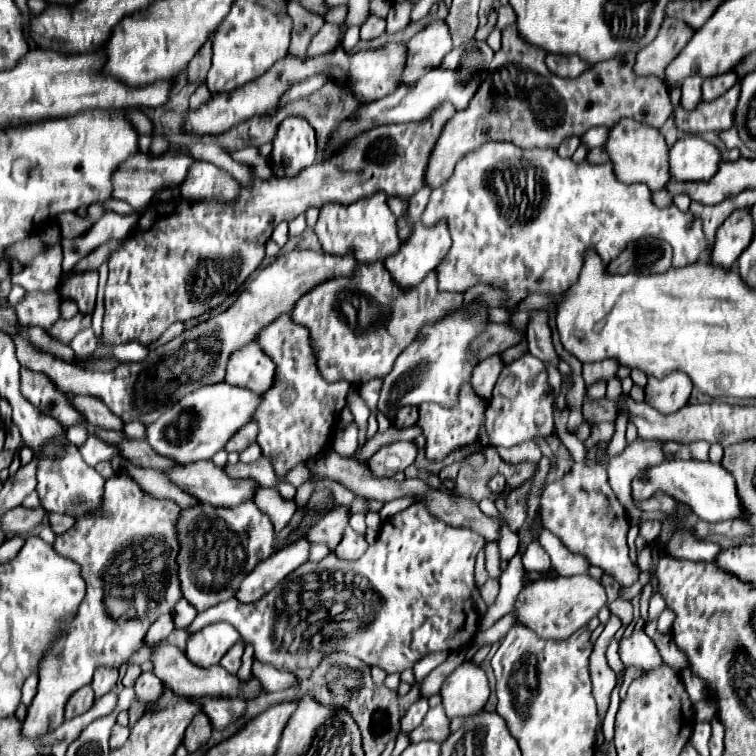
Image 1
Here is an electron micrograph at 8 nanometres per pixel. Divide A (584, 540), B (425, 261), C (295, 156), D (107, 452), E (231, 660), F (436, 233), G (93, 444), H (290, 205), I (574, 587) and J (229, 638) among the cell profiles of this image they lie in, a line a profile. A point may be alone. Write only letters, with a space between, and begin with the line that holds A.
A
B F
C
D G
E
H
I
J

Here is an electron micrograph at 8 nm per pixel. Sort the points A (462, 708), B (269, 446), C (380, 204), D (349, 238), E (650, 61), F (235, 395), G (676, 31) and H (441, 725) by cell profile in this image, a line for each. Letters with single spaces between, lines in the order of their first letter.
A
B
C D
E G
F
H

